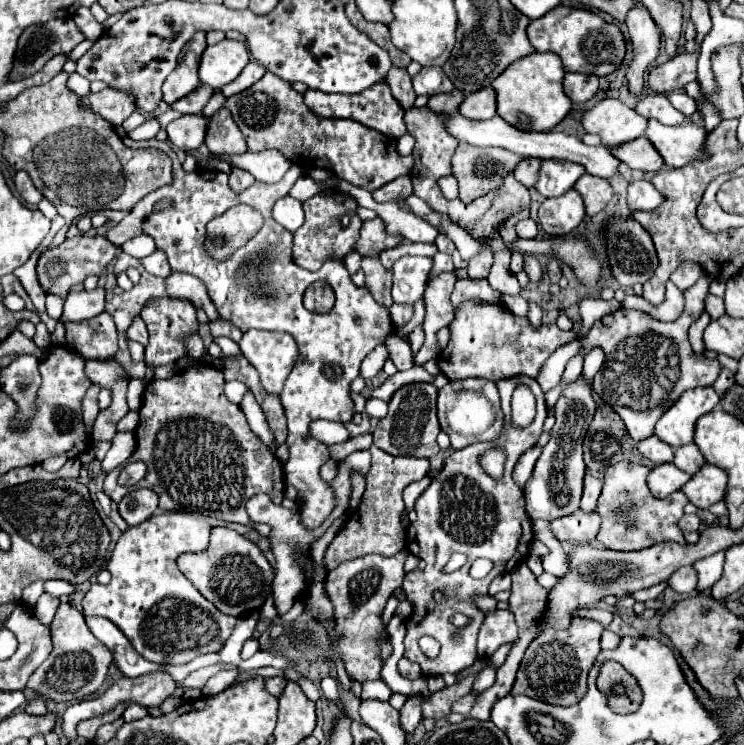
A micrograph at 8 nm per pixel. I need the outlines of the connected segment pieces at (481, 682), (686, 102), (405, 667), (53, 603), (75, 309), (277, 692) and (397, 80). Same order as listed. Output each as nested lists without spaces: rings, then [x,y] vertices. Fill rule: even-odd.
[[[486,666],[486,668],[476,676],[470,692],[478,692],[478,694],[480,694],[480,692],[484,692],[486,688],[490,688],[490,686],[494,684],[494,680],[496,680],[496,670],[494,670],[492,666]]]
[[[672,92],[672,94],[668,96],[668,100],[670,100],[672,106],[678,108],[684,116],[692,116],[692,114],[696,112],[696,102],[694,102],[688,94],[684,94],[684,92]]]
[[[402,658],[400,662],[398,662],[398,672],[404,676],[404,678],[410,678],[410,680],[414,680],[414,678],[418,678],[422,672],[420,672],[420,666],[416,664],[416,662],[410,662],[410,660],[406,660],[406,658]]]
[[[42,594],[42,596],[38,598],[38,602],[36,602],[36,608],[34,608],[36,618],[38,618],[42,624],[50,626],[52,620],[54,620],[54,614],[56,614],[58,604],[60,604],[58,598],[52,598],[50,594]]]
[[[96,288],[92,292],[72,290],[66,298],[60,322],[64,322],[64,324],[66,322],[82,322],[82,320],[98,316],[100,312],[104,312],[104,298],[106,298],[104,288]]]
[[[268,678],[268,680],[266,680],[266,688],[268,688],[268,692],[270,692],[274,698],[280,698],[280,696],[282,696],[286,684],[288,684],[288,682],[282,680],[282,678]]]
[[[392,66],[390,72],[388,72],[388,78],[386,78],[390,90],[392,90],[392,96],[400,102],[400,106],[404,110],[412,108],[414,106],[414,100],[416,100],[416,94],[412,90],[412,78],[408,76],[406,68],[396,68]]]

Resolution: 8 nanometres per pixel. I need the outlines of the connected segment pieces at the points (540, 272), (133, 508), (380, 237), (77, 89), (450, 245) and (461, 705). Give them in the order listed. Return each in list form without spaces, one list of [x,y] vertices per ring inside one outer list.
[[[526,254],[524,270],[526,270],[526,274],[530,276],[530,280],[532,280],[534,284],[540,284],[540,282],[542,282],[542,278],[544,278],[544,266],[540,264],[538,256],[534,256],[534,254]]]
[[[134,490],[122,498],[118,504],[120,516],[126,520],[128,528],[148,520],[158,508],[158,494],[154,490]]]
[[[380,218],[366,220],[360,228],[360,236],[354,244],[354,252],[362,258],[380,258],[382,250],[394,248],[400,242],[398,236],[388,236],[384,232],[384,222]]]
[[[77,72],[70,74],[67,86],[70,88],[70,92],[74,92],[78,96],[84,96],[90,92],[90,82],[84,80]]]
[[[438,230],[438,236],[436,236],[436,246],[438,246],[438,250],[440,252],[444,252],[444,254],[452,254],[454,250],[456,250],[456,246],[454,246],[454,242],[442,232],[442,230]]]
[[[466,694],[466,696],[460,698],[458,702],[454,702],[452,712],[460,712],[460,714],[466,714],[466,716],[468,716],[468,712],[470,712],[474,700],[476,700],[476,694]]]

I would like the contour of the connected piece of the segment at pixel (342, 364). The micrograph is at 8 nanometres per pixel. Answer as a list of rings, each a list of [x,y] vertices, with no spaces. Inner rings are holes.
[[[124,138],[124,144],[130,148],[152,146],[162,150],[172,160],[172,184],[162,186],[148,196],[144,196],[130,214],[118,222],[114,228],[106,232],[106,238],[122,246],[126,240],[148,234],[154,238],[158,250],[168,256],[168,264],[178,272],[188,272],[200,278],[208,290],[210,300],[214,302],[220,316],[232,322],[242,332],[248,330],[282,330],[294,336],[300,348],[300,360],[296,368],[290,372],[284,390],[280,394],[286,418],[288,418],[288,450],[290,460],[284,464],[284,480],[294,486],[300,504],[300,524],[308,530],[318,528],[330,515],[336,498],[334,490],[328,482],[320,478],[320,466],[330,458],[328,446],[316,440],[310,434],[310,424],[314,420],[332,420],[332,422],[350,422],[354,416],[354,402],[350,398],[350,384],[360,374],[360,364],[374,350],[374,346],[382,344],[386,336],[394,330],[388,310],[378,306],[376,300],[368,294],[366,288],[358,288],[346,270],[344,264],[330,260],[318,272],[308,272],[292,262],[292,234],[284,230],[272,218],[272,206],[276,198],[288,194],[292,184],[302,176],[302,168],[292,166],[286,176],[276,184],[254,182],[244,192],[232,192],[228,186],[228,174],[224,172],[202,172],[202,168],[194,172],[184,172],[180,160],[168,142],[144,140],[134,142]],[[160,198],[172,198],[174,208],[166,212],[154,212],[154,202]],[[248,204],[254,210],[262,212],[264,226],[260,232],[248,240],[244,248],[238,248],[224,262],[216,262],[206,250],[206,224],[210,216],[218,216],[226,212],[230,206]],[[308,280],[326,280],[336,292],[336,306],[328,314],[310,314],[302,306],[304,290],[308,288]]]

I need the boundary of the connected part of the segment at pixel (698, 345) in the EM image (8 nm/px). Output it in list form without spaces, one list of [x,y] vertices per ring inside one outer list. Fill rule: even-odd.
[[[704,312],[702,316],[700,316],[700,320],[696,320],[696,324],[692,324],[692,328],[690,328],[690,344],[692,344],[692,348],[698,352],[698,354],[702,354],[706,348],[704,348],[704,340],[702,340],[702,332],[704,332],[704,328],[710,324],[710,316]]]

